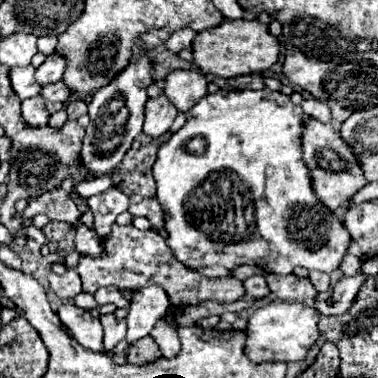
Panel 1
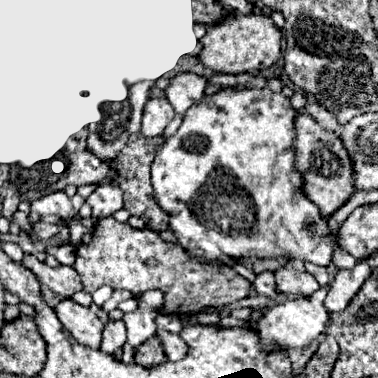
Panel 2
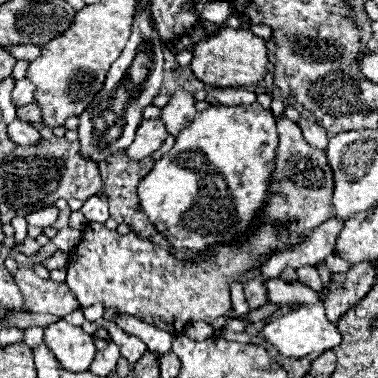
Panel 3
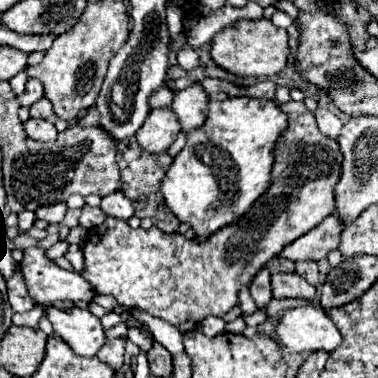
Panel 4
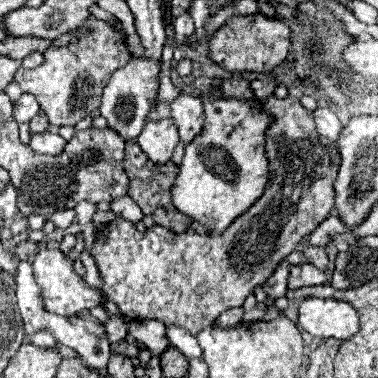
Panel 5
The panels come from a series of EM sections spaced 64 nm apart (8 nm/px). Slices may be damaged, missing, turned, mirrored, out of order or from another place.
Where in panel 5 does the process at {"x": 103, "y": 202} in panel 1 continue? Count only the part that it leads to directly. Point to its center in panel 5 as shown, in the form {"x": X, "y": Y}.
{"x": 126, "y": 208}

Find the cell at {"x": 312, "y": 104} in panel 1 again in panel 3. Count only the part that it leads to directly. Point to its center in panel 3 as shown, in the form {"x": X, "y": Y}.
{"x": 317, "y": 137}

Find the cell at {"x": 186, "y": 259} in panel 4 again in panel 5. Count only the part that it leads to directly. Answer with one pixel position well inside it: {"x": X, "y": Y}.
{"x": 186, "y": 281}

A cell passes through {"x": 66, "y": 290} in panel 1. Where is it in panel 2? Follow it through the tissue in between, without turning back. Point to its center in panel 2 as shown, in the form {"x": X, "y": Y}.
{"x": 63, "y": 280}

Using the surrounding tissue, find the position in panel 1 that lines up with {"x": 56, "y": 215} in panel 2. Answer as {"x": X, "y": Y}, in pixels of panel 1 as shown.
{"x": 57, "y": 217}

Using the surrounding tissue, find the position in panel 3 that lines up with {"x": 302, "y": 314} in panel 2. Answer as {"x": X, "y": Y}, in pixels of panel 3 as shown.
{"x": 297, "y": 328}

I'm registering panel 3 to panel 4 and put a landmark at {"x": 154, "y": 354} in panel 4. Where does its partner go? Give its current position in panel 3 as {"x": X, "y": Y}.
{"x": 144, "y": 363}

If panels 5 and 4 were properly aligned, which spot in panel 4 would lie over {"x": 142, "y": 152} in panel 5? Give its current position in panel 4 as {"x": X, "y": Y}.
{"x": 140, "y": 148}

